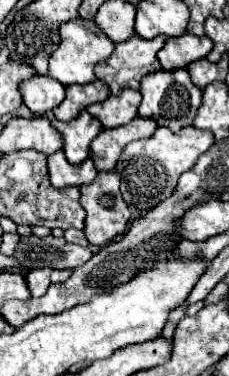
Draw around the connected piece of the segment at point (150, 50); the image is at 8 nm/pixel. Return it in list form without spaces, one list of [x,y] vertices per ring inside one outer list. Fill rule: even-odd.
[[[132,35],[128,41],[118,43],[112,57],[96,67],[96,77],[104,81],[114,95],[122,89],[138,89],[142,77],[160,71],[160,63],[156,53],[162,49],[166,37],[156,39],[140,39]]]

